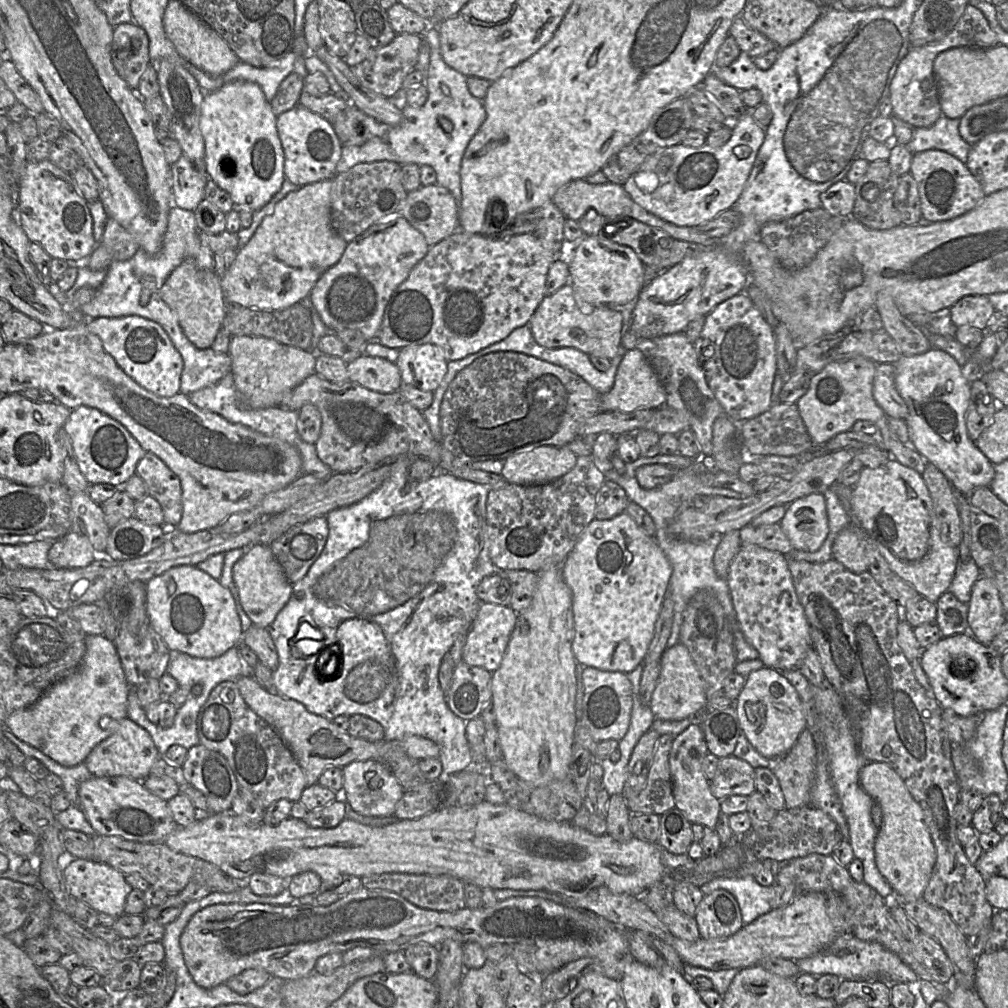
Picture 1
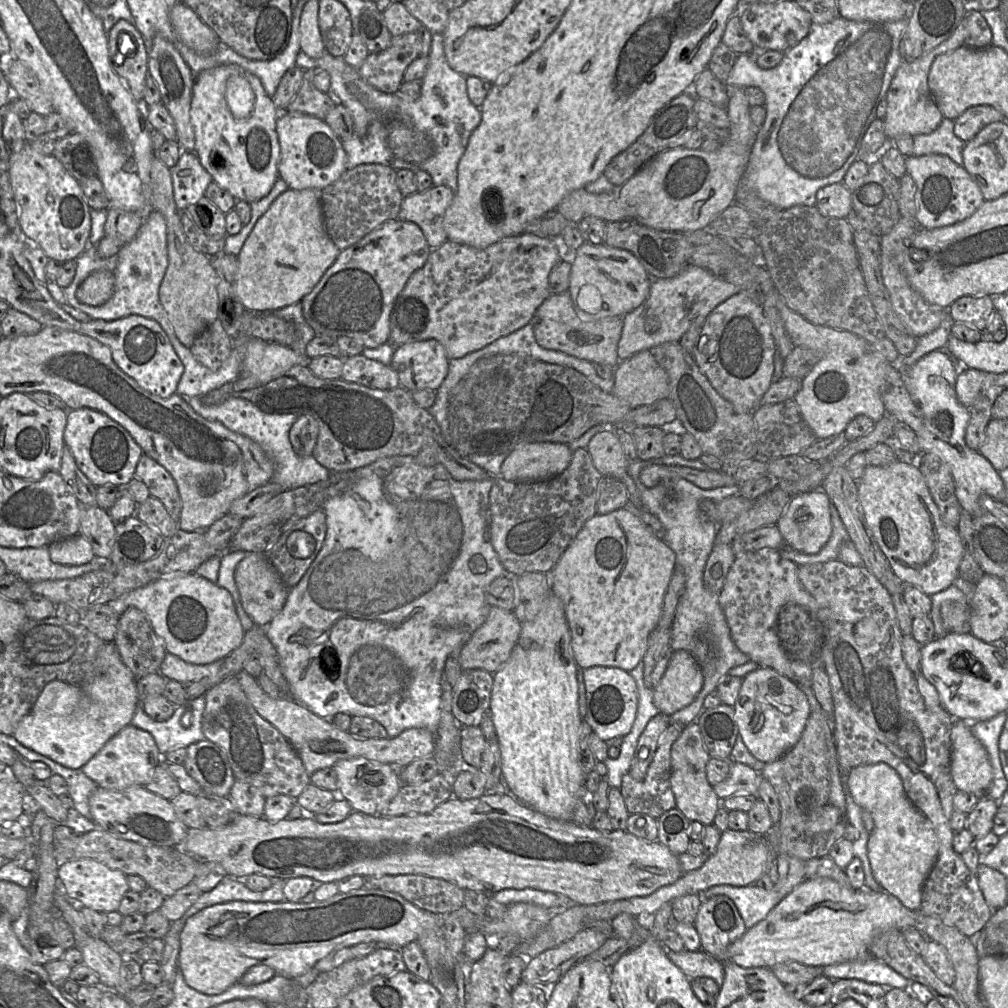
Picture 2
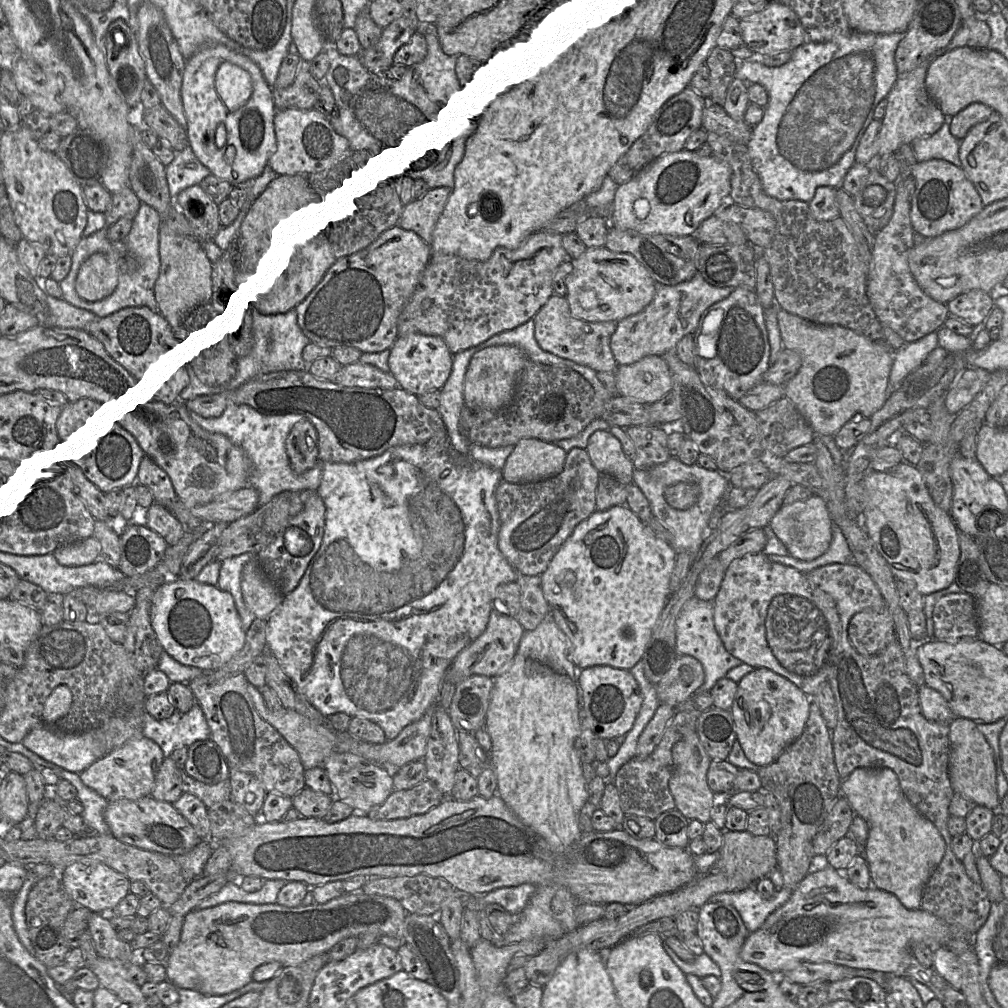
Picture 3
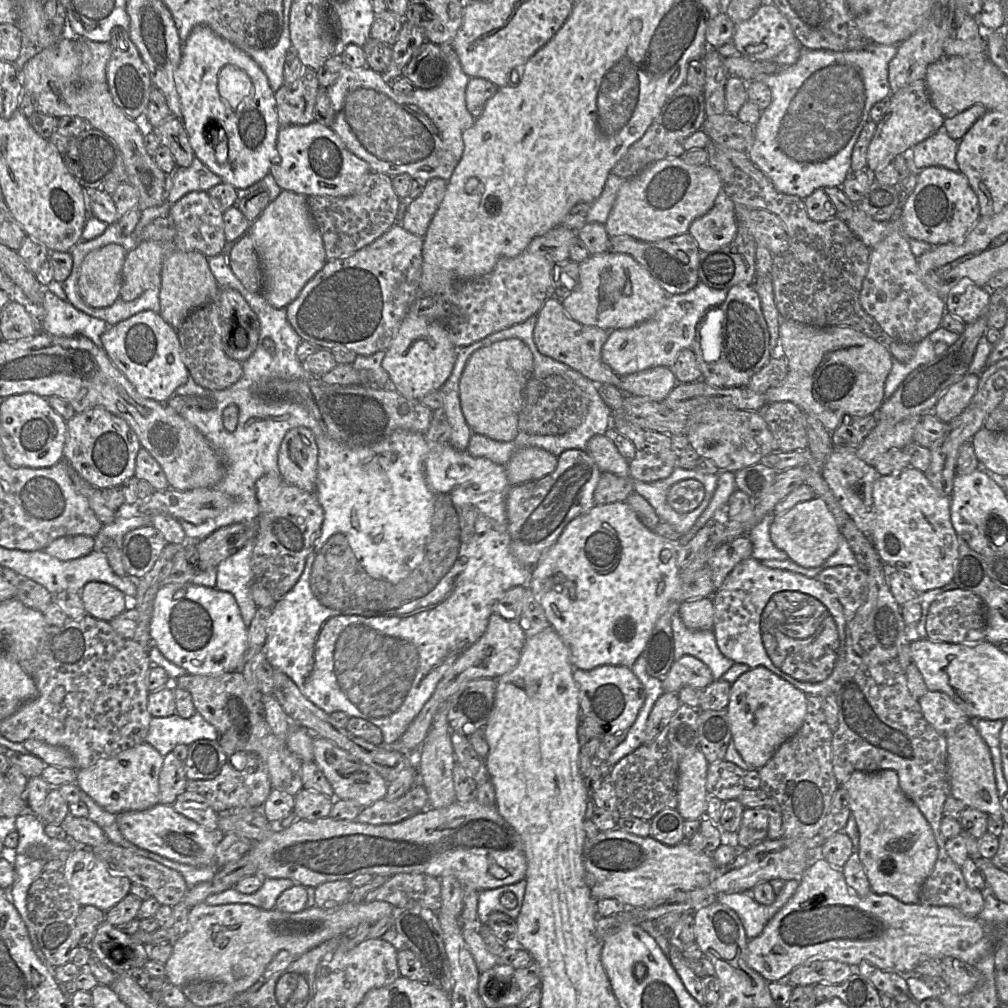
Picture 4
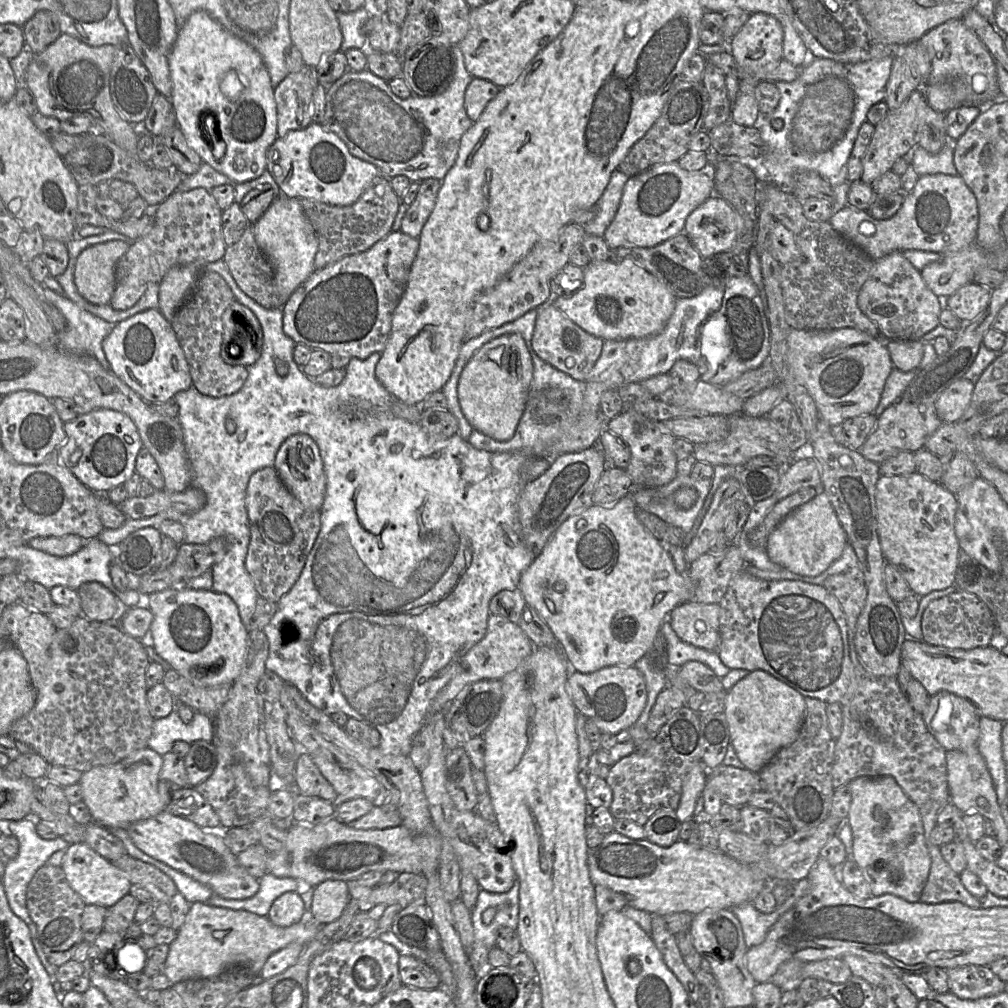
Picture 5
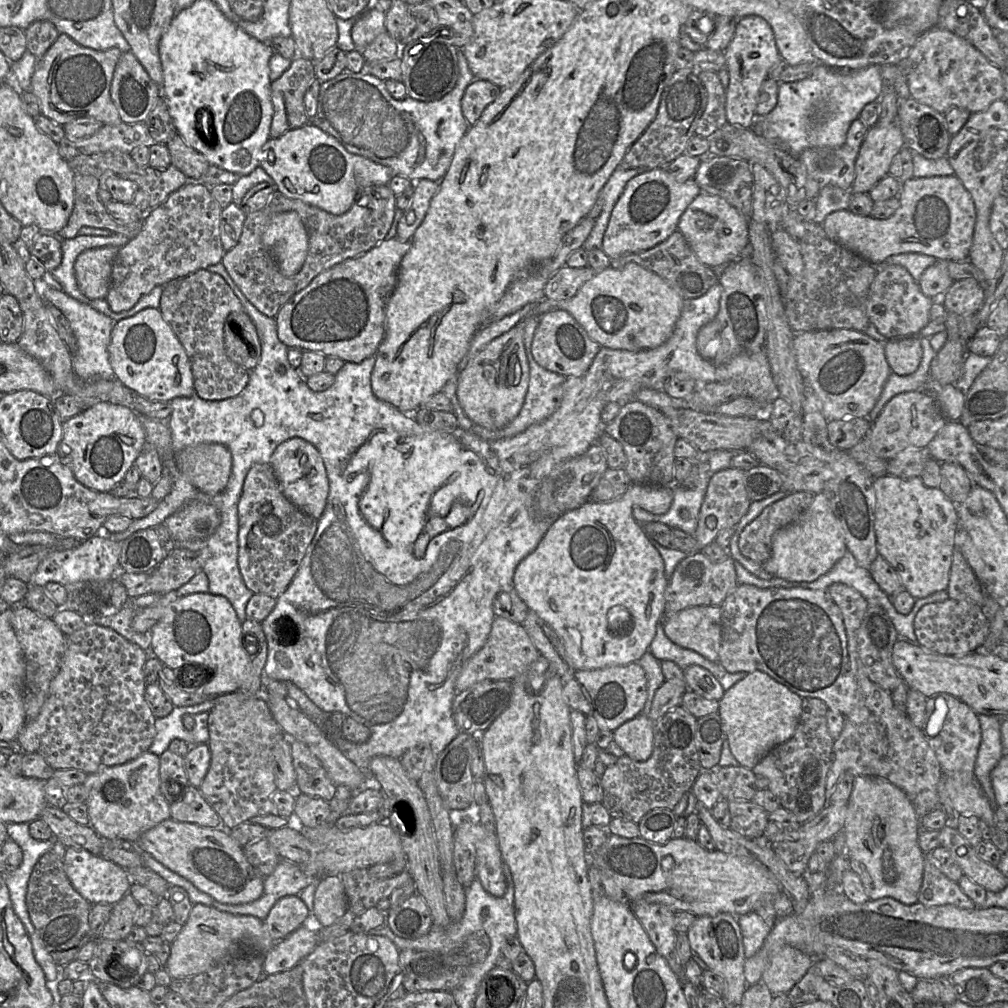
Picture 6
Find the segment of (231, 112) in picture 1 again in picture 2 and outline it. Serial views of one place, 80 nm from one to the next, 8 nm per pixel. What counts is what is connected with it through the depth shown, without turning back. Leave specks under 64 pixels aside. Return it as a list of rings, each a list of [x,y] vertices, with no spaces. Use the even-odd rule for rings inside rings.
[[[237,64],[216,66],[195,76],[190,107],[194,152],[213,182],[229,191],[236,201],[251,203],[263,198],[279,177],[280,145],[276,132],[279,113],[260,79]],[[231,76],[247,79],[255,95],[251,113],[239,118],[232,115],[225,98],[226,82]]]

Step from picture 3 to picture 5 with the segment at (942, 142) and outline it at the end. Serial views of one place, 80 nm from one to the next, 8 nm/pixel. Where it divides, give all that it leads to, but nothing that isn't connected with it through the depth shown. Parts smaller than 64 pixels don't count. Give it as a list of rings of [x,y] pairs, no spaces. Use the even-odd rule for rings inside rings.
[[[949,142],[939,153],[931,154],[916,146],[910,154],[910,162],[919,176],[931,174],[958,175],[954,165],[954,143]]]

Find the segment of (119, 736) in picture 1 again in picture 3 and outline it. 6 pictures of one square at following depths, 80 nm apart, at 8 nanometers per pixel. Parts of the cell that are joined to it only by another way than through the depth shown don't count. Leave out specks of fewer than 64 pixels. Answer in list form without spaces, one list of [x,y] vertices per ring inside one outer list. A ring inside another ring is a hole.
[[[141,737],[132,739],[92,763],[79,773],[81,781],[108,802],[119,799],[137,800],[149,796],[155,777],[165,756],[153,740]]]

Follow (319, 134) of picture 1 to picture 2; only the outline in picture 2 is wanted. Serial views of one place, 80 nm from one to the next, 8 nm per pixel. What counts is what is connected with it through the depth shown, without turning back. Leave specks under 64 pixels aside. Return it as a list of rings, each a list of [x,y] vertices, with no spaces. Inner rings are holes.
[[[280,112],[276,121],[276,132],[280,145],[278,176],[290,189],[323,189],[347,170],[342,141],[323,119],[302,113]]]

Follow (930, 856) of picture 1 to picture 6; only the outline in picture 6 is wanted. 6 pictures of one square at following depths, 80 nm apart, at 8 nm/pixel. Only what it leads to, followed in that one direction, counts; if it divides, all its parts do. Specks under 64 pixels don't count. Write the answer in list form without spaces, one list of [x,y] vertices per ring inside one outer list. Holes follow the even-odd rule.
[[[856,776],[843,828],[850,869],[859,876],[869,900],[891,897],[903,904],[918,902],[925,854],[919,847],[920,823],[908,796],[889,780]]]

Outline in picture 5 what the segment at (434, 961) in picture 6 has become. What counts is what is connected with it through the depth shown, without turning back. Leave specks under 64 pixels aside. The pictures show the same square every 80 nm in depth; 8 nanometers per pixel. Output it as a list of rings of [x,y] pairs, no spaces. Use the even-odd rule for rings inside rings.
[[[400,955],[398,966],[403,985],[420,989],[441,987],[438,973],[424,961],[414,956]]]

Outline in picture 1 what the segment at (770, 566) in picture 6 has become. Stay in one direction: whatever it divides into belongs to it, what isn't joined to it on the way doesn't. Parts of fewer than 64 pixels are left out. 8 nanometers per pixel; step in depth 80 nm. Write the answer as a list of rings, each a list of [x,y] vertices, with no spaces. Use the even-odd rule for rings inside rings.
[[[810,494],[792,502],[779,524],[794,550],[817,551],[829,533],[824,494]]]

